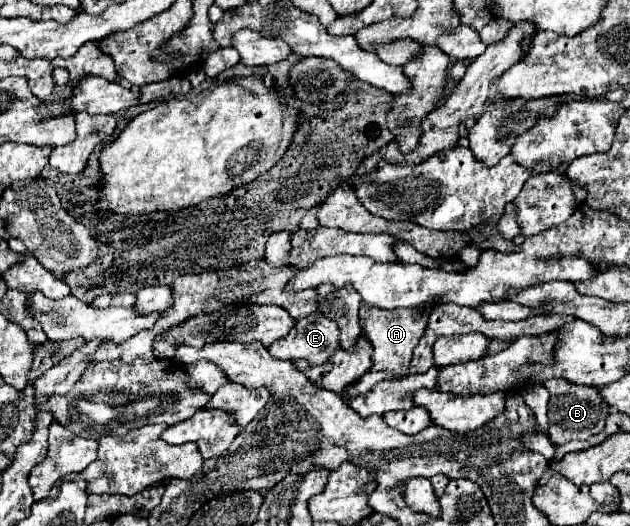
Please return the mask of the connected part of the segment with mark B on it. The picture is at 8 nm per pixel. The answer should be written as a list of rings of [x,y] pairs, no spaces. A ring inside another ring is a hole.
[[[551,378],[543,384],[549,394],[549,438],[553,444],[565,444],[569,440],[587,440],[589,436],[597,434],[605,426],[605,418],[609,414],[609,406],[601,398],[599,390],[593,386],[577,386],[565,382],[563,378]]]

